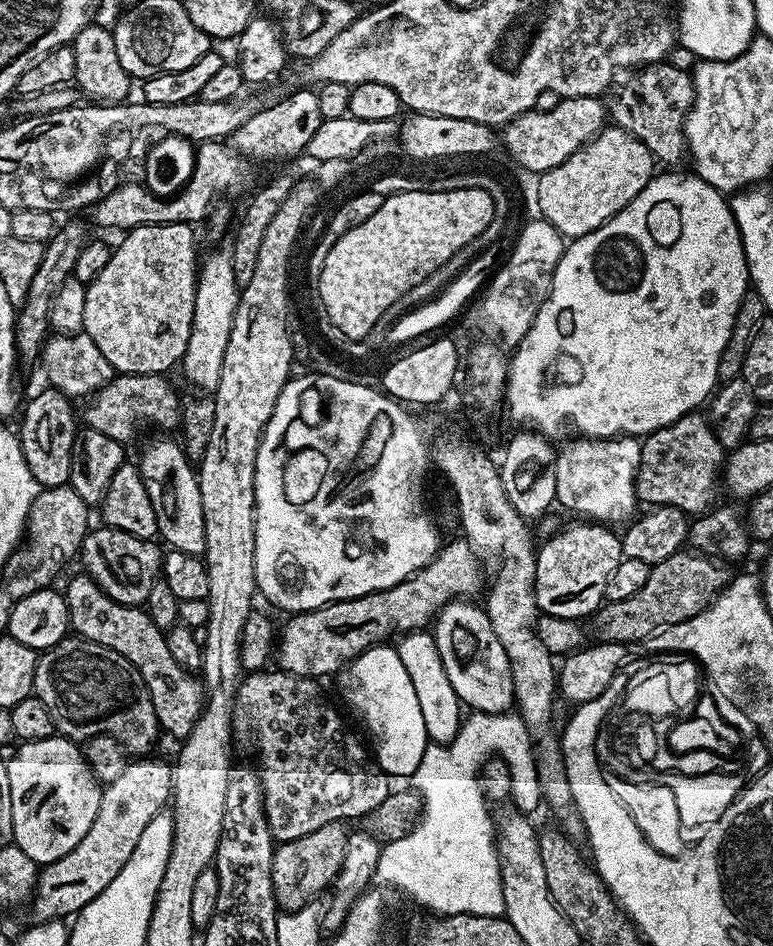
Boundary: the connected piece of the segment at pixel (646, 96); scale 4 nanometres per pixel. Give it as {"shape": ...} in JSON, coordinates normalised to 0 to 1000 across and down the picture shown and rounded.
{"shape":[[[855,66],[853,68],[837,69],[814,80],[818,81],[809,89],[798,88],[785,98],[784,118],[789,124],[790,130],[796,134],[810,137],[820,146],[825,146],[825,150],[831,150],[836,154],[836,159],[841,159],[853,172],[855,169],[859,175],[878,174],[875,172],[882,167],[886,168],[887,165],[885,130],[897,108],[900,107],[900,93],[895,89],[894,79],[877,74],[877,70],[872,70],[868,66]]]}

